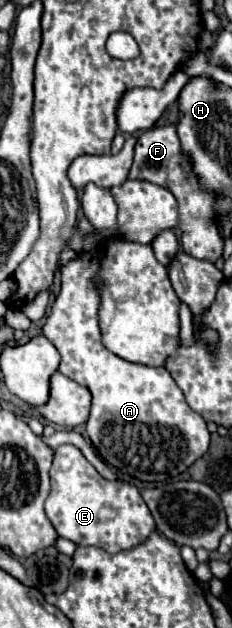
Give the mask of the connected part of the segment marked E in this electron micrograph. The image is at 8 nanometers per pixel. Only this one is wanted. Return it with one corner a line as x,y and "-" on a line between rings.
70,444
54,450
50,468
50,496
46,500
46,514
58,536
72,540
78,546
96,546
110,554
136,548
156,532
156,522
140,494
140,490
126,480
106,480

